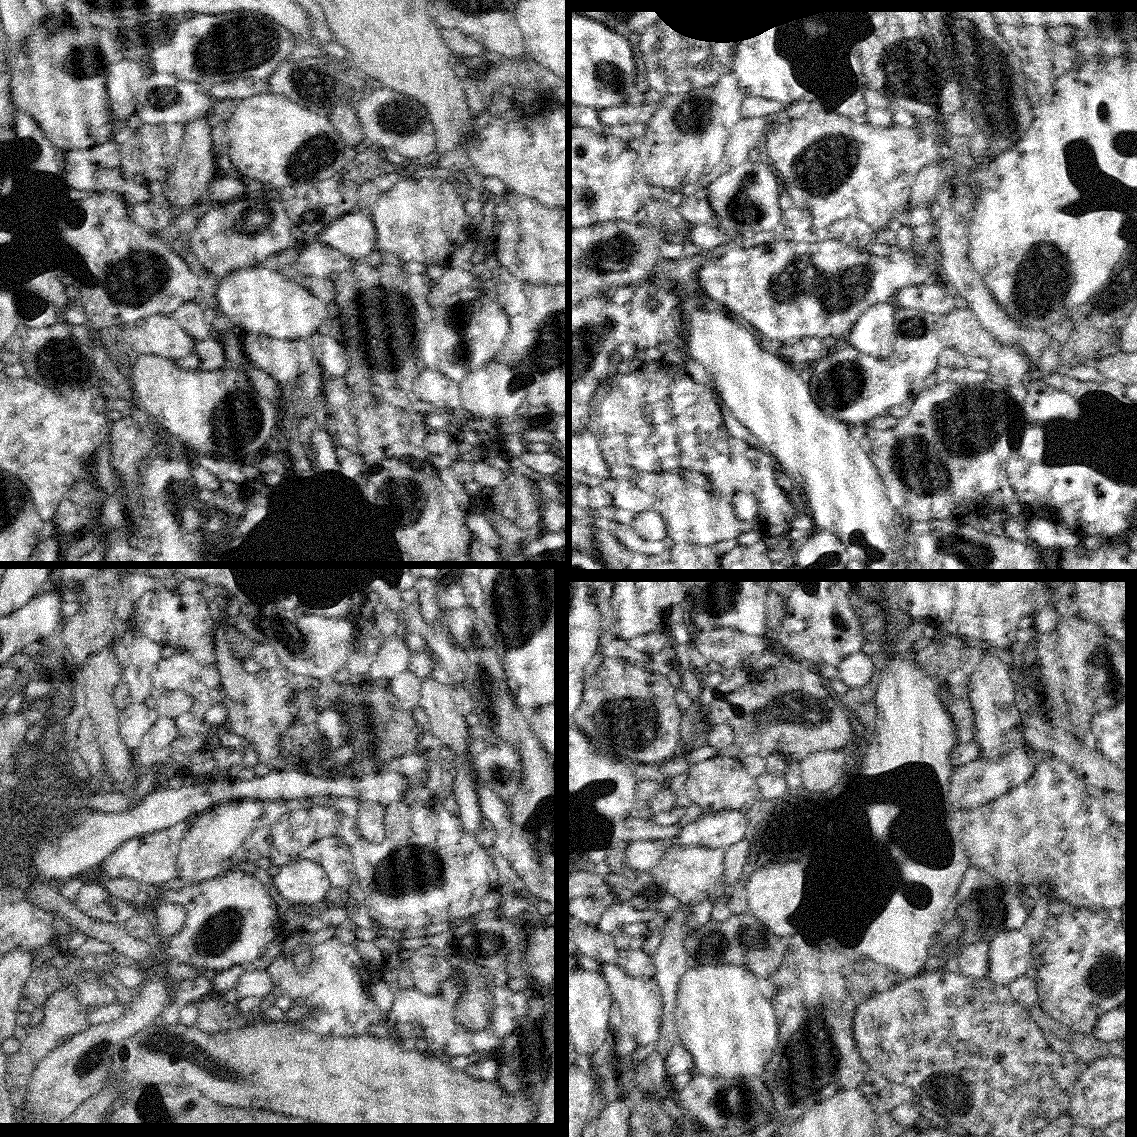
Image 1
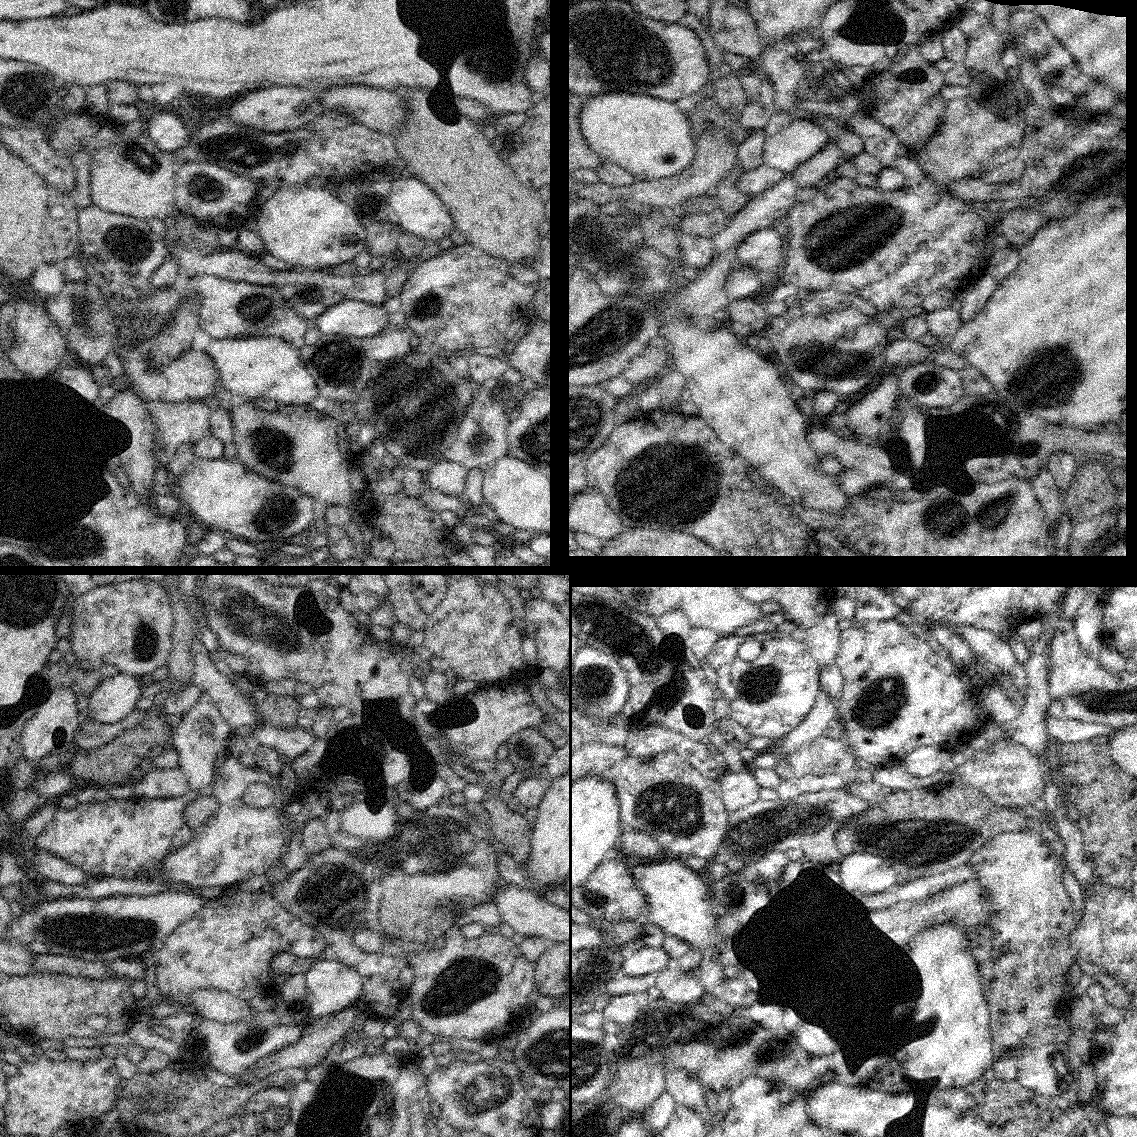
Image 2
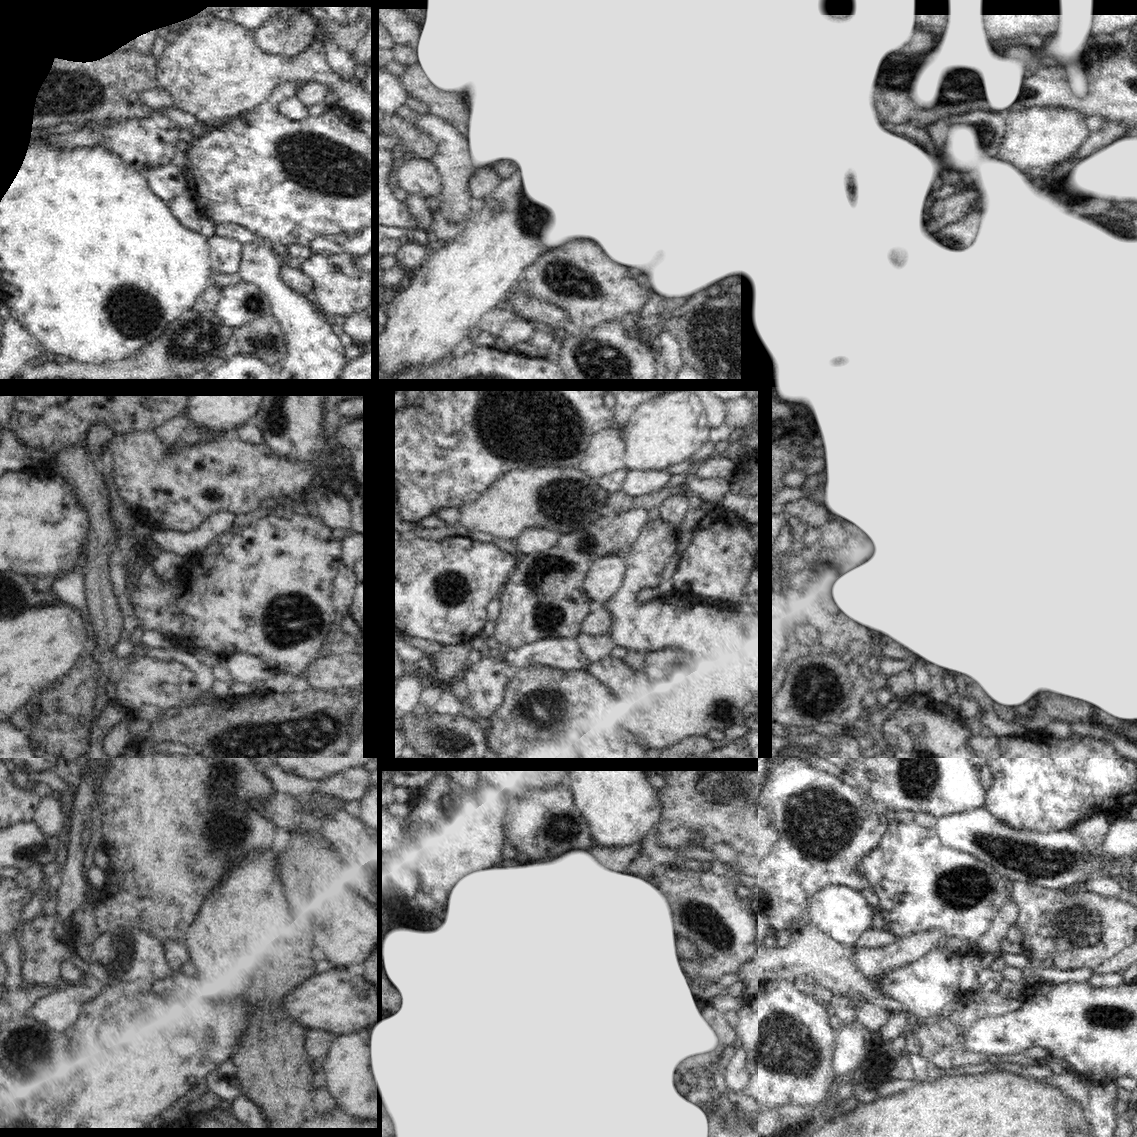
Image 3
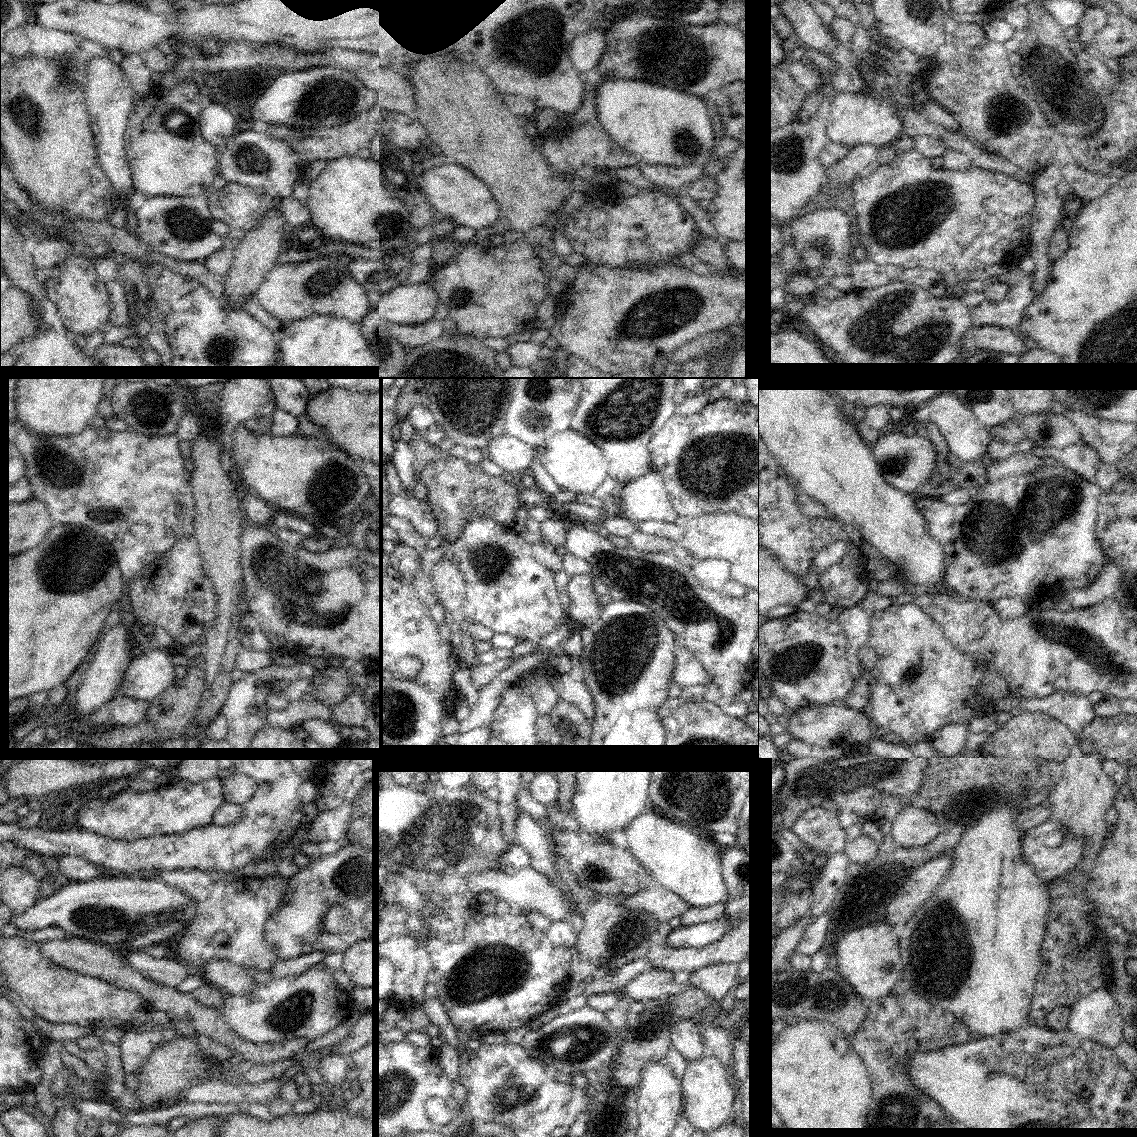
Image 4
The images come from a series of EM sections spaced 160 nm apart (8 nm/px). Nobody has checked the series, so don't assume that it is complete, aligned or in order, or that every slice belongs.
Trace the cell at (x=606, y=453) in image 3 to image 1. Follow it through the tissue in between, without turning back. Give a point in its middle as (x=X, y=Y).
(x=581, y=452)

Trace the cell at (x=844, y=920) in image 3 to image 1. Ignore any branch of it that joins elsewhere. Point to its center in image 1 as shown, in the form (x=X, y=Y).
(x=302, y=882)

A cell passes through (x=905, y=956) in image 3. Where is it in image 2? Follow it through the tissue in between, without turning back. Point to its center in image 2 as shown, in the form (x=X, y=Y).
(x=216, y=1005)

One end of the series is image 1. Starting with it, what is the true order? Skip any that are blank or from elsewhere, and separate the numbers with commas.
1, 4, 2, 3

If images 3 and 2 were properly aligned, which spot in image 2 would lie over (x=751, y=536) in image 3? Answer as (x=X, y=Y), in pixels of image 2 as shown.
(x=449, y=612)

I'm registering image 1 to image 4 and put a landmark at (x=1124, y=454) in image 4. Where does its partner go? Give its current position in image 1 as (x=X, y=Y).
(x=1049, y=380)

